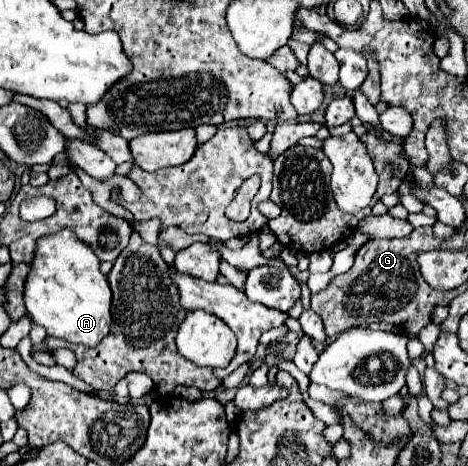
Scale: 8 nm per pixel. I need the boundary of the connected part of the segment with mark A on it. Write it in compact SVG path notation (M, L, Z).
M69 229L41 237L37 243L31 273L25 283L25 307L33 323L47 329L47 335L75 345L93 347L109 333L111 289L99 271L99 261L87 243L81 243Z

